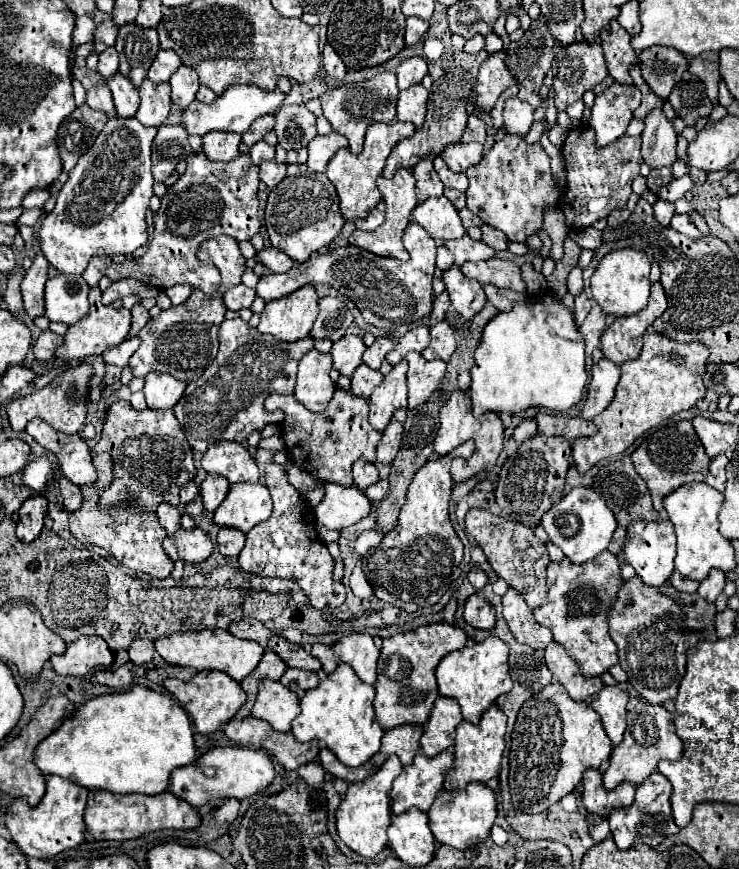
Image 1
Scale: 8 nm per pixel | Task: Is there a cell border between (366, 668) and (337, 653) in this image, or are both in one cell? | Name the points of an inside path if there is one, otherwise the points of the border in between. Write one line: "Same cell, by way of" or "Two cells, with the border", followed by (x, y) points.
Same cell, by way of (357, 653)

